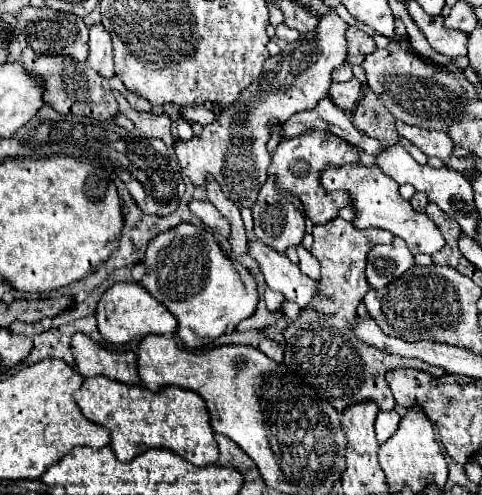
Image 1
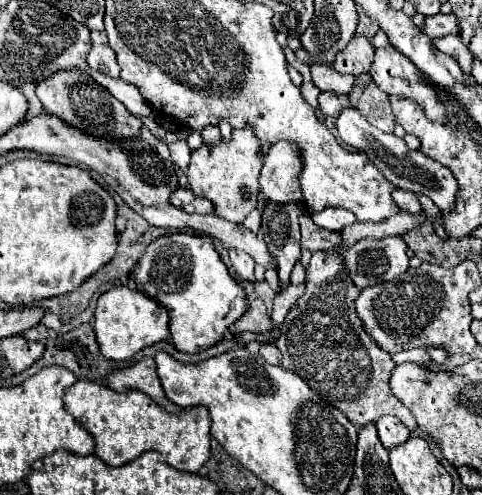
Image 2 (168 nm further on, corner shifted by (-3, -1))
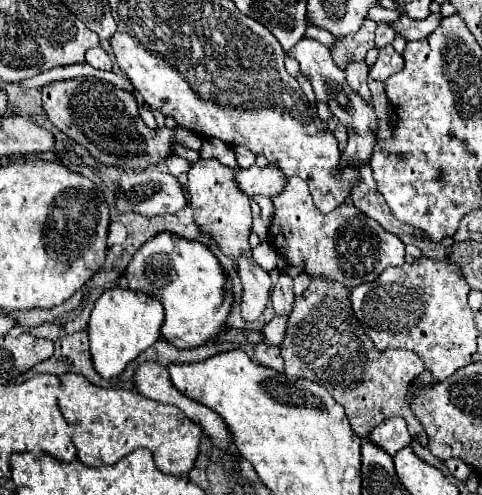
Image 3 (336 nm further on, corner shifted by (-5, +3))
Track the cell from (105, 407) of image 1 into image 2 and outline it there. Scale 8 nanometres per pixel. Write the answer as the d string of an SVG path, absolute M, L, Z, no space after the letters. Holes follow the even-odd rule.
M78 380L66 390L64 396L64 408L94 436L96 440L96 454L112 466L124 466L132 460L136 460L140 454L148 450L156 450L162 454L162 460L176 470L182 472L198 472L210 458L210 414L206 408L182 408L178 414L172 414L158 406L154 400L150 400L144 392L138 392L134 388L128 388L126 392L114 392L112 388L106 388L102 384L90 382L90 380Z

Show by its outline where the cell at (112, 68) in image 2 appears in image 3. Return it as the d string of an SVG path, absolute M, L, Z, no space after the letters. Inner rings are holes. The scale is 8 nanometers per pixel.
M94 46L86 52L86 62L98 70L112 70L112 62L102 46Z

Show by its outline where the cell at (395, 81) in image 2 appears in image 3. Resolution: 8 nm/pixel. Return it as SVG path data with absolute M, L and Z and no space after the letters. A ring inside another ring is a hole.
M388 46L388 48L380 50L376 64L368 70L368 76L374 78L374 80L382 80L382 82L384 82L388 76L400 72L402 68L404 68L404 60L402 60L402 56L396 54L392 46Z

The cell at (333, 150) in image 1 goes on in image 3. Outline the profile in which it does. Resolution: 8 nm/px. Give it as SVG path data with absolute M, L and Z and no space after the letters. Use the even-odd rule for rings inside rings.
M268 164L266 168L258 168L252 166L248 170L238 170L234 174L236 186L240 192L244 192L246 196L276 196L276 192L280 192L282 184L284 184L284 174L276 172L272 168L272 164Z

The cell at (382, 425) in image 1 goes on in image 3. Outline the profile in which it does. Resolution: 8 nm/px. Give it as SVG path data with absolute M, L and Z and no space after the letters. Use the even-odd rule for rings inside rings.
M402 418L384 420L384 424L378 424L370 432L368 440L372 444L376 444L378 448L382 448L384 452L388 452L390 456L394 456L404 446L410 446L410 442L412 442L412 438L408 434L408 428L406 428L406 422Z

